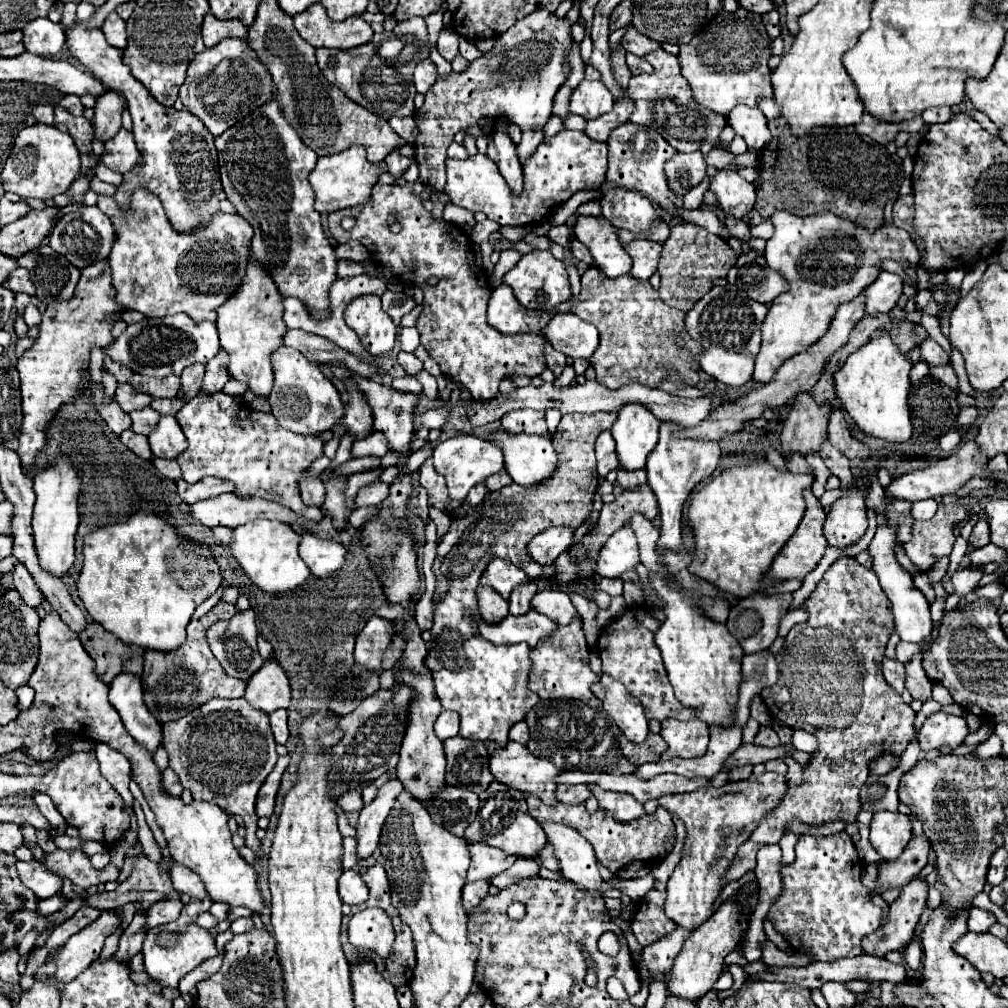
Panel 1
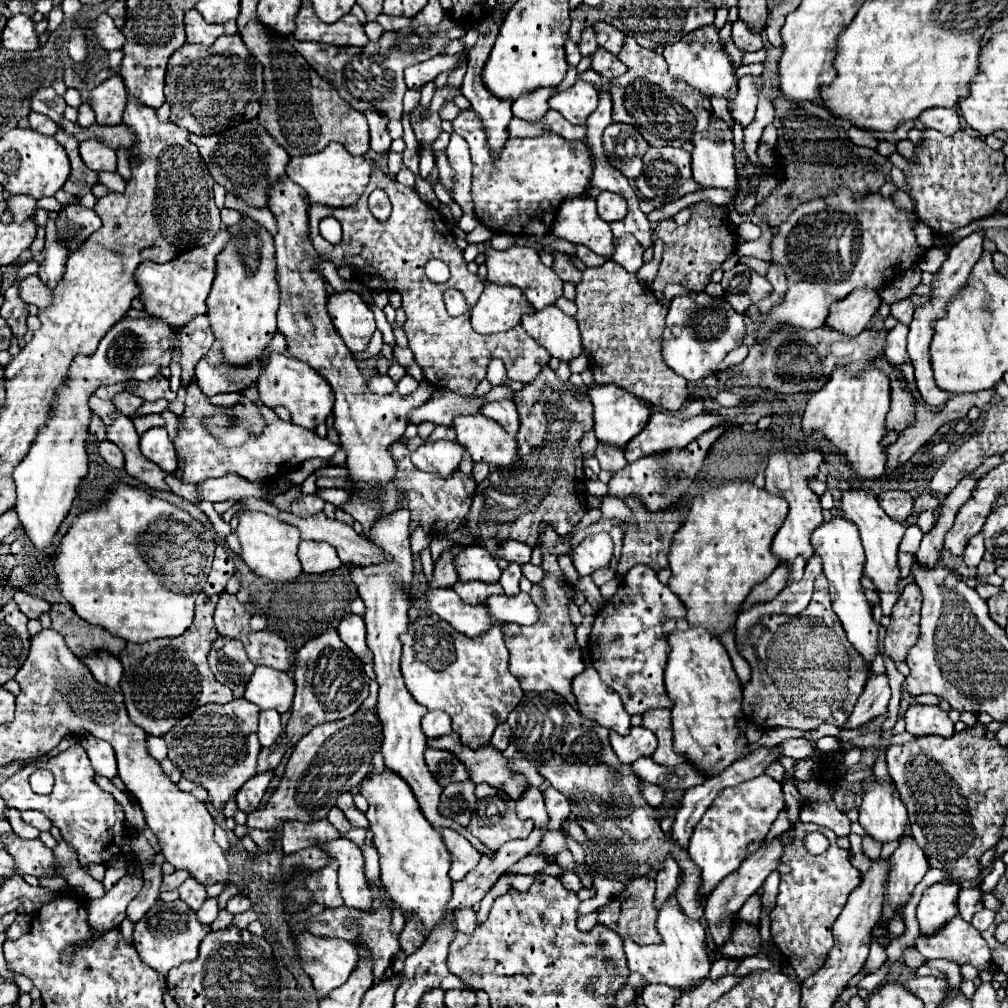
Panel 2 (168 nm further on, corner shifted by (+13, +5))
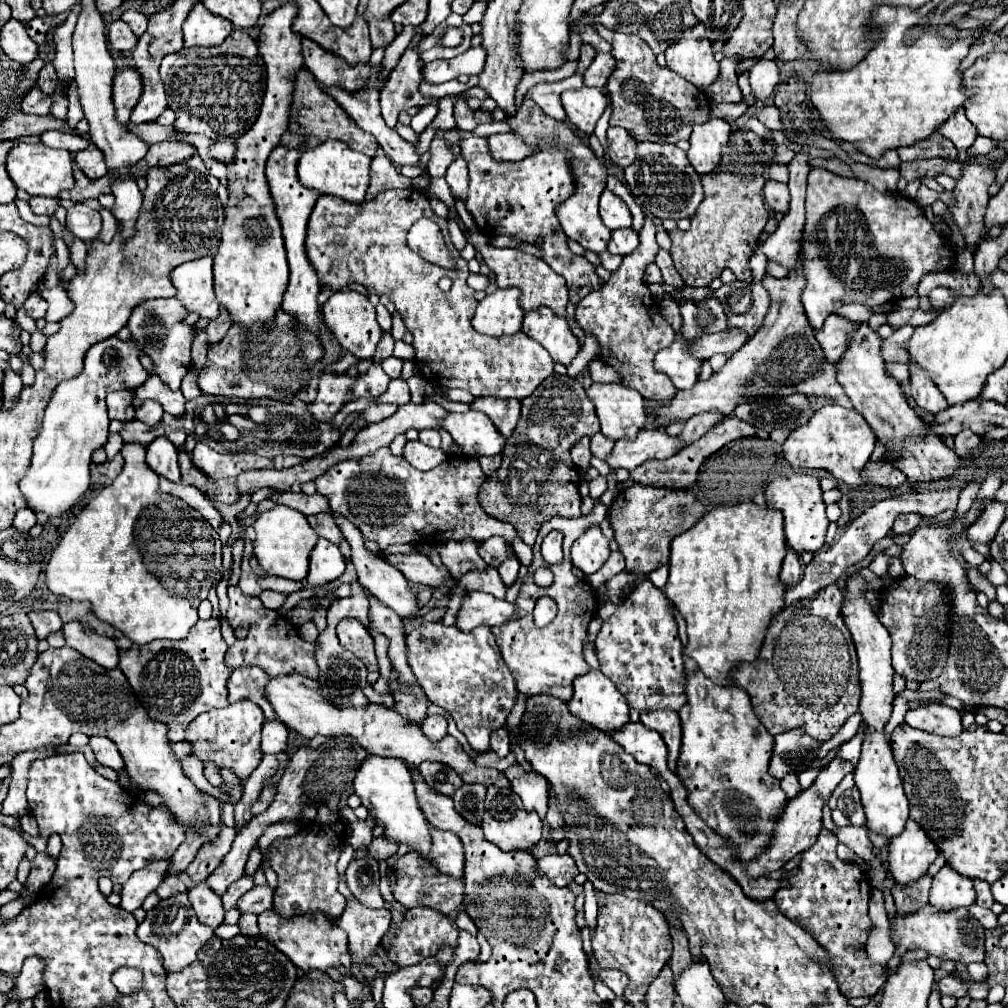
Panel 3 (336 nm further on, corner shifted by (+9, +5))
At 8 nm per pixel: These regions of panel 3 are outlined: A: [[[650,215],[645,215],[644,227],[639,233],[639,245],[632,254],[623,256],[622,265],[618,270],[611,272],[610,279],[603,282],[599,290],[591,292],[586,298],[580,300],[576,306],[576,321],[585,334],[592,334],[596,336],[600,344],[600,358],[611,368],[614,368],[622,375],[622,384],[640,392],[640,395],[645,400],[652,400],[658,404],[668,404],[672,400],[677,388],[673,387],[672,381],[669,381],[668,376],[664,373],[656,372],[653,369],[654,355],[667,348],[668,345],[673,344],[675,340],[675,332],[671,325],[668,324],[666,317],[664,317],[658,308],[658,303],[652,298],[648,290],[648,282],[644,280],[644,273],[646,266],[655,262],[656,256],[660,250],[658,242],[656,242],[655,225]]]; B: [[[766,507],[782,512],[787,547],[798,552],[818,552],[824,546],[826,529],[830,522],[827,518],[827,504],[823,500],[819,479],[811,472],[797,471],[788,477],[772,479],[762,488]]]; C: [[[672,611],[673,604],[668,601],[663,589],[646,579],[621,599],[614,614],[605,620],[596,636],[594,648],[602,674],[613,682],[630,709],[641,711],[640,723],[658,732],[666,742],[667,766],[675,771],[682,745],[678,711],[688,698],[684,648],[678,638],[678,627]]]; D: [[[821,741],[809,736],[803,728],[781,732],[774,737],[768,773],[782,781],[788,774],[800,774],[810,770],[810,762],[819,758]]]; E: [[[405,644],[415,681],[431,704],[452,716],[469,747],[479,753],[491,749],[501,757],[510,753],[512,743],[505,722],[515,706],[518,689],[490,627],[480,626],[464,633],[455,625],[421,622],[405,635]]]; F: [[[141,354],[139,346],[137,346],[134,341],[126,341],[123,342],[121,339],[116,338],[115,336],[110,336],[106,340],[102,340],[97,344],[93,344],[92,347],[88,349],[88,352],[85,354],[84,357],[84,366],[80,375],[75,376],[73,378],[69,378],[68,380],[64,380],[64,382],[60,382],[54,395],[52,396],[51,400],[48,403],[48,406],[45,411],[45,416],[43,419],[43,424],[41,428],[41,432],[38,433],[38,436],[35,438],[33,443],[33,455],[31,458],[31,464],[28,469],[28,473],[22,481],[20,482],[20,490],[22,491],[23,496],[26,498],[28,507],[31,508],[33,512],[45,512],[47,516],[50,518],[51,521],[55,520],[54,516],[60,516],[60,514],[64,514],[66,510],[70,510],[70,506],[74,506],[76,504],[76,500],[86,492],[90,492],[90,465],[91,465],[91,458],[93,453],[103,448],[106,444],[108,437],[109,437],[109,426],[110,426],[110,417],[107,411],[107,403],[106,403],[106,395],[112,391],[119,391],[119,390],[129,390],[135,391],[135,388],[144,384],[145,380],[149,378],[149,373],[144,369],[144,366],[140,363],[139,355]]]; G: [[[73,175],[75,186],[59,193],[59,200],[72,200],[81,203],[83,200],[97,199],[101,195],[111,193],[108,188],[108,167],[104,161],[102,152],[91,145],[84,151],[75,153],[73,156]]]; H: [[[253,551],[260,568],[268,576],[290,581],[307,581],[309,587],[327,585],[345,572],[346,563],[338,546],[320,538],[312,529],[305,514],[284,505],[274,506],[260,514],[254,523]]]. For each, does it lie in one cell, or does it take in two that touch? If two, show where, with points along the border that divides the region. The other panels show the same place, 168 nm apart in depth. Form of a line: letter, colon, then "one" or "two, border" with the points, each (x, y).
A: one
B: one
C: two, border (641, 711), (643, 709), (658, 708), (677, 711)
D: one
E: two, border (504, 727), (495, 729), (489, 735), (490, 748)
F: one
G: two, border (74, 166), (90, 179), (97, 179), (106, 175)
H: two, border (320, 538), (311, 549), (305, 580)

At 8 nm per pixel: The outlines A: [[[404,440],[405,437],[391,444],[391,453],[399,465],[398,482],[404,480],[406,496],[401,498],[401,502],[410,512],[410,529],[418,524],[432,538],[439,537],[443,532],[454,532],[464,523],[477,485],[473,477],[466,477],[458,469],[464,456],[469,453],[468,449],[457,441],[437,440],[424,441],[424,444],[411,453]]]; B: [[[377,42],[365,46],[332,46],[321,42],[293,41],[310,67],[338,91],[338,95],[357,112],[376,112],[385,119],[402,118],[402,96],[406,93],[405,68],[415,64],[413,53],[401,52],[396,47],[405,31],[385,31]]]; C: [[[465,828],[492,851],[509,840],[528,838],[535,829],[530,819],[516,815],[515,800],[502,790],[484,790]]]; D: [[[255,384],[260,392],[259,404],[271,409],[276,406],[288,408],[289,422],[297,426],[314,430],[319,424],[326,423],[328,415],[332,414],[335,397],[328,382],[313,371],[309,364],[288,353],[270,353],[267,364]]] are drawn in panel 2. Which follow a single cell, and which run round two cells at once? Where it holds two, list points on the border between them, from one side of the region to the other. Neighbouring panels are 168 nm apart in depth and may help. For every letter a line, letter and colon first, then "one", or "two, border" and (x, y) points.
A: two, border (411, 453), (410, 459), (418, 468), (437, 474), (441, 478), (452, 475), (457, 468)
B: one
C: one
D: one

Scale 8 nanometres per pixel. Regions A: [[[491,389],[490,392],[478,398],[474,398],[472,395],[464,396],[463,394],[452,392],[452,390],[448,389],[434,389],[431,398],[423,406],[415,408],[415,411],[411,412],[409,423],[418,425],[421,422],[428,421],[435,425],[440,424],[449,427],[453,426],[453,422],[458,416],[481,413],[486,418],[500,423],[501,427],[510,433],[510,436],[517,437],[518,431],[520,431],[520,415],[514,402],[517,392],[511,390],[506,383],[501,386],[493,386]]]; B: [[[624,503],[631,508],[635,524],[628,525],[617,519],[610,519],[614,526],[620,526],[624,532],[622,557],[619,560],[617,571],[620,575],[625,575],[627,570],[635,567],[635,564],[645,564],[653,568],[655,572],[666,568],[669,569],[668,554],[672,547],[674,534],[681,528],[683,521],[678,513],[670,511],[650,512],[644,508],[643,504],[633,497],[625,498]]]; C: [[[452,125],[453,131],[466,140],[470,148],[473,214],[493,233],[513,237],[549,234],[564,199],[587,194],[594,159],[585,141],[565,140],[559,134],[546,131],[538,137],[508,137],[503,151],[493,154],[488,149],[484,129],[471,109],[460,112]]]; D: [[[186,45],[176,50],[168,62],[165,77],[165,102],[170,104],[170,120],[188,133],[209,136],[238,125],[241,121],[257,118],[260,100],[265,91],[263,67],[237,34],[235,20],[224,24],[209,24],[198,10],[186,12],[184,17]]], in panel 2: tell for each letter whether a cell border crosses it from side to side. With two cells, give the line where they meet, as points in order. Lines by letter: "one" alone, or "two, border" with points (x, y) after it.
A: two, border (513, 399), (505, 398), (487, 402), (481, 408), (481, 412)
B: one
C: one
D: two, border (236, 34), (220, 35), (207, 45), (197, 42), (187, 43)

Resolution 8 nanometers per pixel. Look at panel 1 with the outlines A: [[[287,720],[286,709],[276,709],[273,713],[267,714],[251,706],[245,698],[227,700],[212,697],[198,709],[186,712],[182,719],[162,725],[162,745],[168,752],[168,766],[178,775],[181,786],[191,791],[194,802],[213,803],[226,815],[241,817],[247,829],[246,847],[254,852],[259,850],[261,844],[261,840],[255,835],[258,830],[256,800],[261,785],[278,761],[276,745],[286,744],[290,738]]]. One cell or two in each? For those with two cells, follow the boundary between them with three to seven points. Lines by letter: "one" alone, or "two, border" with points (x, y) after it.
A: two, border (268, 714), (271, 732), (278, 743)

